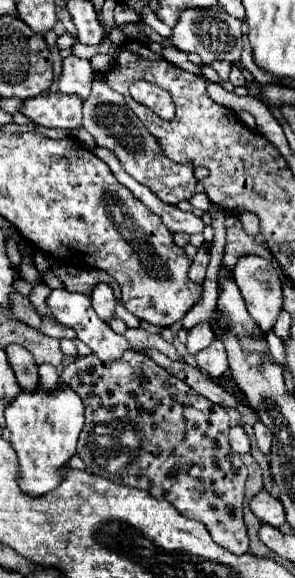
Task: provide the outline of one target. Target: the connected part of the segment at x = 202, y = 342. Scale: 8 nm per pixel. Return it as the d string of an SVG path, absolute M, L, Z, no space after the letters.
M207 322L197 324L195 328L189 330L189 336L187 336L187 352L195 356L199 350L207 348L213 342L213 338L215 338L215 334L213 334L211 326L207 326Z

